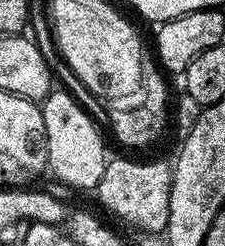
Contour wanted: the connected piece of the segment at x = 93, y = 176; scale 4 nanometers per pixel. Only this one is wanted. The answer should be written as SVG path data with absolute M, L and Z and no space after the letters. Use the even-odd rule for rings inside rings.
M62 89L52 90L42 100L43 116L45 117L45 137L47 138L46 170L52 171L67 187L80 187L87 191L98 188L101 177L109 162L107 147L99 136L99 127L94 118L87 114L71 94Z

